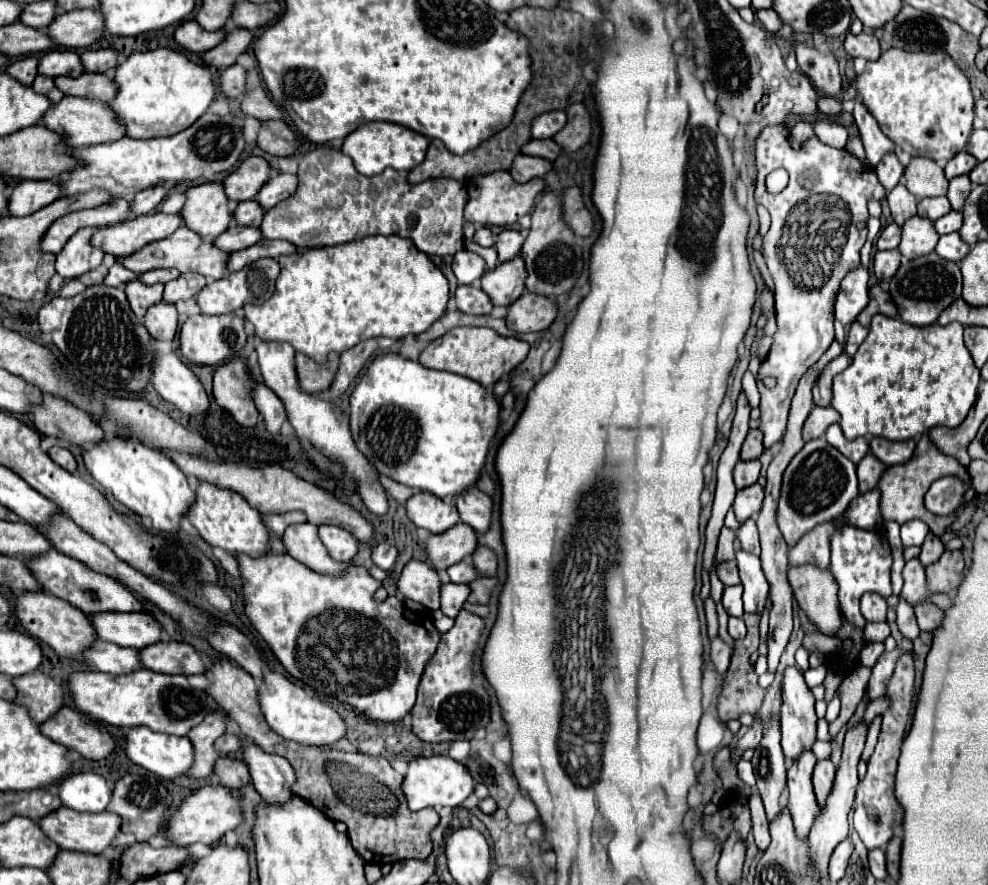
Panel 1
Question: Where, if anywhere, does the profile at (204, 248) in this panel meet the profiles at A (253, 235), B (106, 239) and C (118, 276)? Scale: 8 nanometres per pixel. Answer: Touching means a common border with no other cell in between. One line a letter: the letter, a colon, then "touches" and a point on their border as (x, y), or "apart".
A: touches (221, 247)
B: touches (151, 242)
C: touches (127, 269)

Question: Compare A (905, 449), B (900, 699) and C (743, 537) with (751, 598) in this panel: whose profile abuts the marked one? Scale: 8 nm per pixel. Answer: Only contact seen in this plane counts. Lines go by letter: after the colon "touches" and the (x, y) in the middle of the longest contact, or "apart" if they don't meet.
A: apart
B: apart
C: touches (747, 551)

